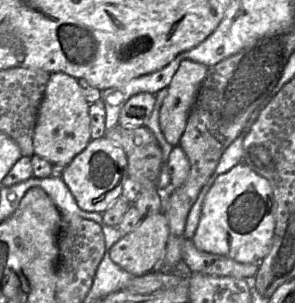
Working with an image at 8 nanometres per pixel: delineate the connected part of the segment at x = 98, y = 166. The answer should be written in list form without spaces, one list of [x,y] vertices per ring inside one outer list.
[[[105,136],[91,139],[85,149],[65,167],[62,174],[62,179],[77,205],[82,210],[101,214],[121,197],[123,185],[128,177],[128,161],[124,150]]]

